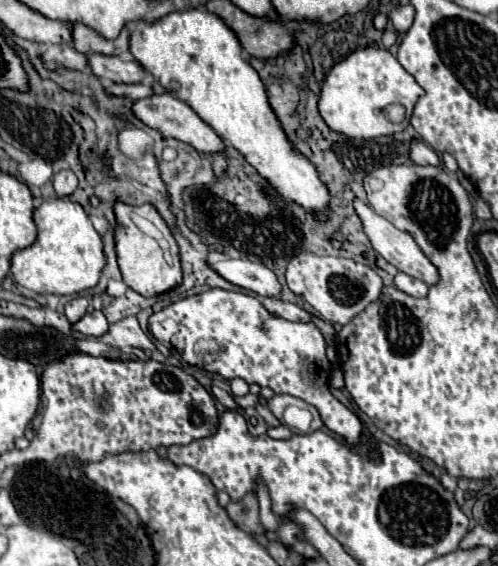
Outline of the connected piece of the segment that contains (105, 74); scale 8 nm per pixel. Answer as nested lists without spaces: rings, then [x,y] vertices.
[[[90,54],[88,66],[94,76],[100,80],[110,80],[116,84],[136,84],[144,80],[144,70],[138,62],[122,62],[116,56],[102,56],[102,54]]]

